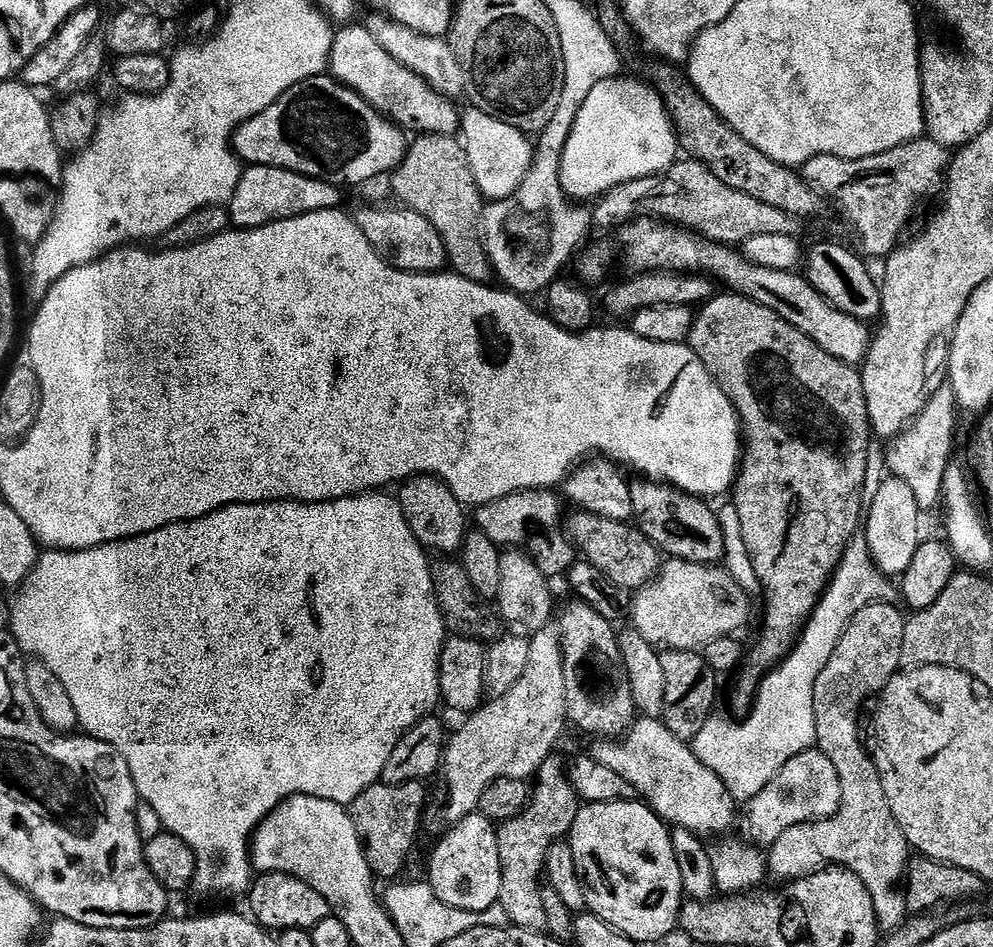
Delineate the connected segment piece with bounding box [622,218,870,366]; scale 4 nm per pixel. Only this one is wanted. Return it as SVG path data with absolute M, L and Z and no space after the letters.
M641 218L629 223L626 231L628 233L625 234L622 242L624 260L632 267L631 271L633 273L694 272L710 276L713 281L719 282L721 285L724 283L728 287L725 289L731 290L733 293L749 296L751 300L759 304L774 305L777 314L782 318L786 318L786 322L790 322L796 329L802 330L814 342L818 342L818 346L822 346L822 350L826 350L826 354L834 354L834 358L853 366L863 365L864 360L867 358L870 345L869 325L863 320L838 310L830 302L826 302L826 298L822 298L822 294L818 294L818 290L814 290L814 286L810 286L810 282L804 274L779 272L778 270L770 270L764 266L758 266L749 260L743 259L743 255L735 247L717 244L716 241L706 239L699 232L690 232L678 226L669 226L664 222L654 223L649 219Z

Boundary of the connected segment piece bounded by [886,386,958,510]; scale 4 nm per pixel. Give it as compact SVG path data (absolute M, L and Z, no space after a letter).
M942 387L910 427L891 441L892 449L887 449L887 471L914 490L914 498L922 510L941 503L943 478L952 460L952 439L956 436L956 412L958 405L953 399L952 389Z

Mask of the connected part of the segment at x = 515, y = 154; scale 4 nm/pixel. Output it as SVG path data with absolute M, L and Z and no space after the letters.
M469 107L461 115L460 136L482 196L490 202L511 199L535 163L535 147L530 144L527 133Z

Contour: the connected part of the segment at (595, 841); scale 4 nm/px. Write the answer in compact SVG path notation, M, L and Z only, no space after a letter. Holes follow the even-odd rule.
M639 799L585 803L576 816L570 843L588 903L587 911L603 918L604 900L608 900L608 896L604 896L604 884L608 884L608 876L612 876L612 880L640 880L640 884L624 884L624 888L632 888L632 896L640 900L640 908L644 908L644 900L656 900L656 904L660 904L656 916L672 916L668 908L672 908L672 900L676 900L676 888L683 888L682 874L669 825L654 809ZM592 880L596 880L596 888L592 888ZM652 888L656 888L656 896L652 896Z

